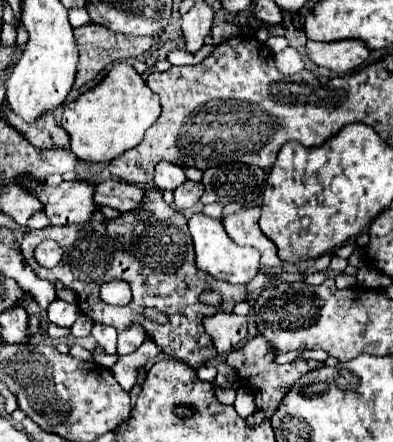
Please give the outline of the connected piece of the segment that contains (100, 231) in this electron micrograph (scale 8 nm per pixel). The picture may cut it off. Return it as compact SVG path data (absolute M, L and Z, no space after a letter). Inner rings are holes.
M154 186L144 188L144 198L144 208L140 212L122 212L118 218L110 218L94 226L92 222L86 222L30 230L22 240L22 254L36 276L50 282L60 280L72 288L80 300L80 312L90 316L94 322L114 326L118 332L130 324L140 324L144 326L148 338L152 338L162 352L172 358L186 360L194 368L200 368L216 356L214 342L202 328L202 318L214 316L218 312L232 312L236 302L246 300L246 286L234 286L200 272L194 264L194 246L186 218L166 204L162 192ZM44 240L56 240L64 250L62 260L50 270L40 266L34 258L34 248ZM114 278L126 280L132 288L132 302L126 308L108 306L98 296L100 284ZM204 292L218 292L222 296L222 304L204 304L200 300L200 294ZM146 308L160 310L168 318L168 324L160 326L152 322L144 314Z

